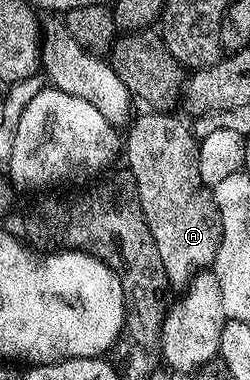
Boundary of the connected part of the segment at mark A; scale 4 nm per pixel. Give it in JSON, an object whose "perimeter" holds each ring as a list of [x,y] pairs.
{"perimeter":[[[156,110],[146,111],[146,116],[141,116],[132,121],[128,125],[129,137],[126,135],[123,140],[124,155],[129,155],[129,164],[127,170],[135,178],[137,183],[137,193],[139,194],[139,202],[143,206],[143,214],[147,218],[147,226],[153,235],[155,246],[159,250],[159,258],[163,261],[165,267],[165,279],[170,285],[173,284],[177,288],[184,289],[189,281],[197,275],[198,272],[206,271],[212,265],[213,259],[217,256],[217,251],[221,245],[221,212],[217,209],[217,204],[213,200],[212,191],[199,178],[199,158],[197,157],[197,145],[199,143],[198,137],[194,136],[193,129],[188,123],[184,124],[179,117],[173,116],[177,114],[166,114]]]}

